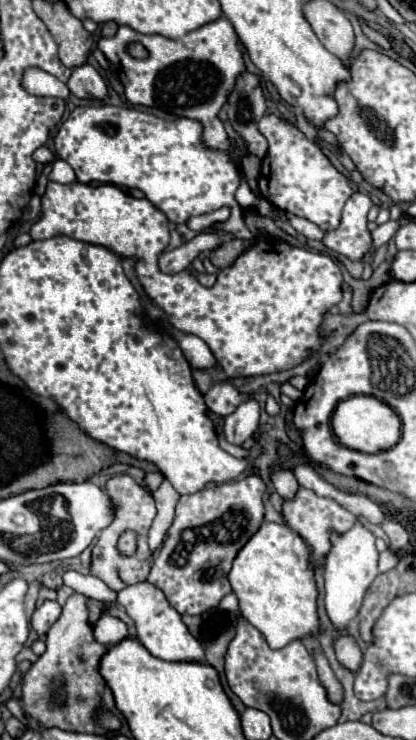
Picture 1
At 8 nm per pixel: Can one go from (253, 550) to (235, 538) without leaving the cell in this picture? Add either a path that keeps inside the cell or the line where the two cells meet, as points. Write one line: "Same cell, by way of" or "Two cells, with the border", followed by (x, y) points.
Two cells, with the border (231, 569), (237, 552), (245, 546), (247, 540), (251, 539), (251, 536), (255, 535), (255, 532), (259, 530), (259, 526), (262, 523)

